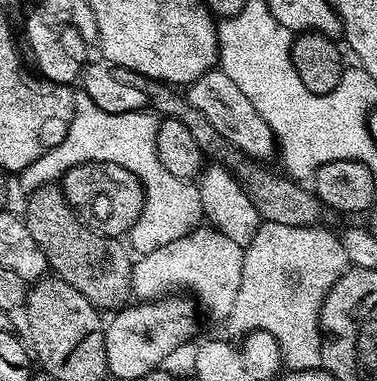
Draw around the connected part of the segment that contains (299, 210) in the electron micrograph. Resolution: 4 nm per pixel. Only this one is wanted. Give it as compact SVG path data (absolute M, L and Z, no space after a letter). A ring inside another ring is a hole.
M100 58L88 61L82 67L76 84L82 92L90 98L100 110L105 110L110 114L132 113L145 111L149 106L165 119L182 122L189 130L190 136L198 144L200 151L207 159L220 163L240 181L250 202L258 210L261 221L279 222L282 226L306 226L307 228L317 227L321 223L323 216L326 215L326 209L321 204L316 193L307 187L299 188L295 179L287 175L272 176L272 172L260 162L249 162L244 152L238 150L224 136L214 129L206 115L194 107L188 98L174 89L171 85L166 85L160 81L151 83L147 77L140 76L126 67L118 67L107 60ZM150 87L152 87L152 104L150 102Z

